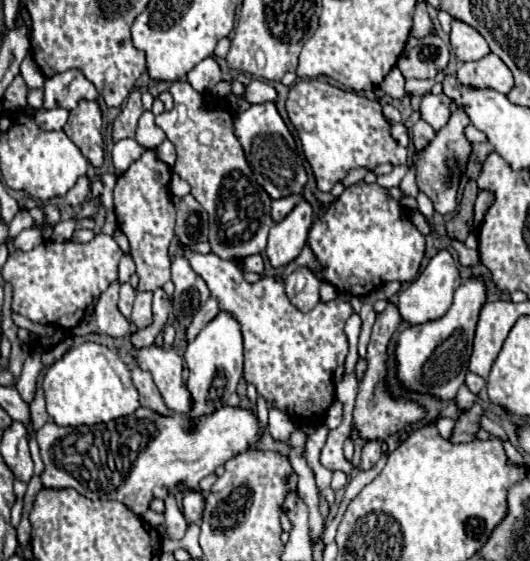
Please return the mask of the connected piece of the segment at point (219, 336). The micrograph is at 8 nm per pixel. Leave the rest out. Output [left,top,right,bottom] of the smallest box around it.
[184,311,244,417]

